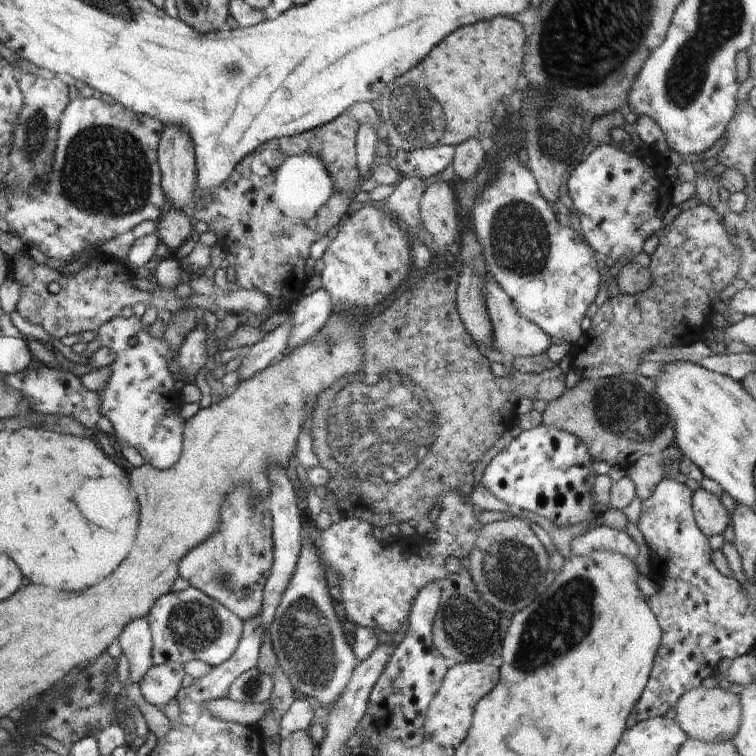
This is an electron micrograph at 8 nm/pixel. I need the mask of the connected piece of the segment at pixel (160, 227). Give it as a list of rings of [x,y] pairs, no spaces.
[[[167,206],[161,218],[156,222],[156,234],[159,241],[167,248],[180,248],[186,241],[195,236],[192,229],[194,222],[184,213],[184,209]]]

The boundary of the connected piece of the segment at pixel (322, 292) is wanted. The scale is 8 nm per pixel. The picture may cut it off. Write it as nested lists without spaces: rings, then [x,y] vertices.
[[[318,289],[311,294],[302,295],[292,305],[292,330],[286,350],[282,352],[281,357],[288,356],[296,348],[304,346],[310,338],[314,338],[314,334],[318,334],[322,326],[326,326],[332,311],[333,306],[326,289]]]

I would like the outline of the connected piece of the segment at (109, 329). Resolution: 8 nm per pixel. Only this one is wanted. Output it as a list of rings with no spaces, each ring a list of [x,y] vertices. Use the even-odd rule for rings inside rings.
[[[121,314],[112,318],[112,320],[108,320],[106,324],[102,324],[100,328],[97,328],[96,339],[100,341],[101,347],[100,348],[108,348],[108,350],[112,350],[112,352],[116,352],[114,354],[114,360],[110,362],[110,374],[108,377],[107,384],[105,388],[98,392],[98,396],[100,396],[100,414],[102,416],[106,416],[112,424],[114,437],[119,439],[120,441],[126,443],[127,445],[131,445],[134,447],[144,458],[145,462],[150,464],[150,466],[154,466],[154,468],[158,468],[158,470],[164,470],[164,468],[172,468],[176,462],[178,462],[178,458],[180,458],[180,454],[182,454],[182,445],[184,442],[184,424],[186,424],[185,420],[181,417],[181,406],[184,404],[184,400],[182,398],[182,394],[180,390],[176,389],[176,381],[173,378],[178,378],[178,376],[174,376],[170,371],[169,364],[171,361],[177,360],[178,354],[176,350],[172,350],[170,348],[170,344],[166,342],[166,340],[162,339],[161,337],[156,337],[151,330],[151,326],[145,326],[142,322],[141,317],[131,316],[127,318],[125,314]]]

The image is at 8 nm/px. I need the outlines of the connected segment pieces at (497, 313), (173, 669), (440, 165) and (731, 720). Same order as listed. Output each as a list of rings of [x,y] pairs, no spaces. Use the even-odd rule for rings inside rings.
[[[493,279],[484,282],[484,294],[486,294],[486,306],[492,325],[492,346],[502,352],[508,358],[531,357],[542,354],[550,348],[550,337],[534,322],[526,320],[516,312],[512,300],[506,296],[506,292],[500,288],[499,283]]]
[[[178,662],[153,664],[140,680],[140,690],[146,701],[162,709],[180,692],[185,675],[184,666]]]
[[[444,145],[411,151],[398,150],[393,157],[396,160],[396,170],[402,178],[429,178],[448,168],[454,160],[454,155],[455,146]]]
[[[705,687],[696,688],[682,694],[682,698],[676,702],[676,717],[678,726],[688,734],[690,739],[702,740],[704,742],[726,742],[731,741],[742,720],[742,706],[740,696],[730,690],[722,688]]]

